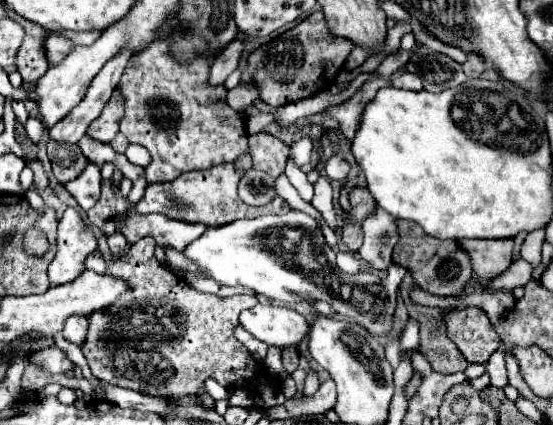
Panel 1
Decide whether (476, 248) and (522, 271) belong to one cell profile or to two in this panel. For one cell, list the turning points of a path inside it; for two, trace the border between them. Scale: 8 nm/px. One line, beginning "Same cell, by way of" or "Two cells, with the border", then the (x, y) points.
Two cells, with the border (493, 278), (496, 278), (497, 276), (500, 276), (503, 272), (505, 272), (510, 267), (513, 261)

